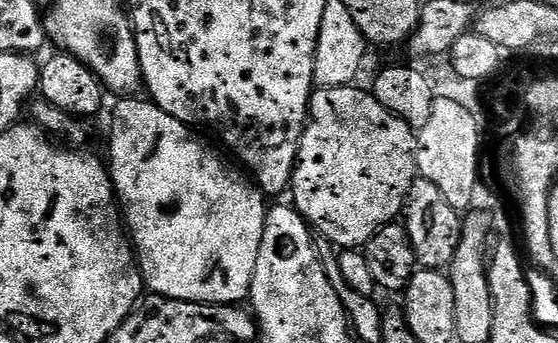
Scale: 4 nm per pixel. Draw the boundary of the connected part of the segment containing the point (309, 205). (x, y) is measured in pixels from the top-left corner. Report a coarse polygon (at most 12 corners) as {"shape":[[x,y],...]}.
{"shape":[[359,86],[313,90],[290,184],[360,249],[403,212],[416,136]]}

